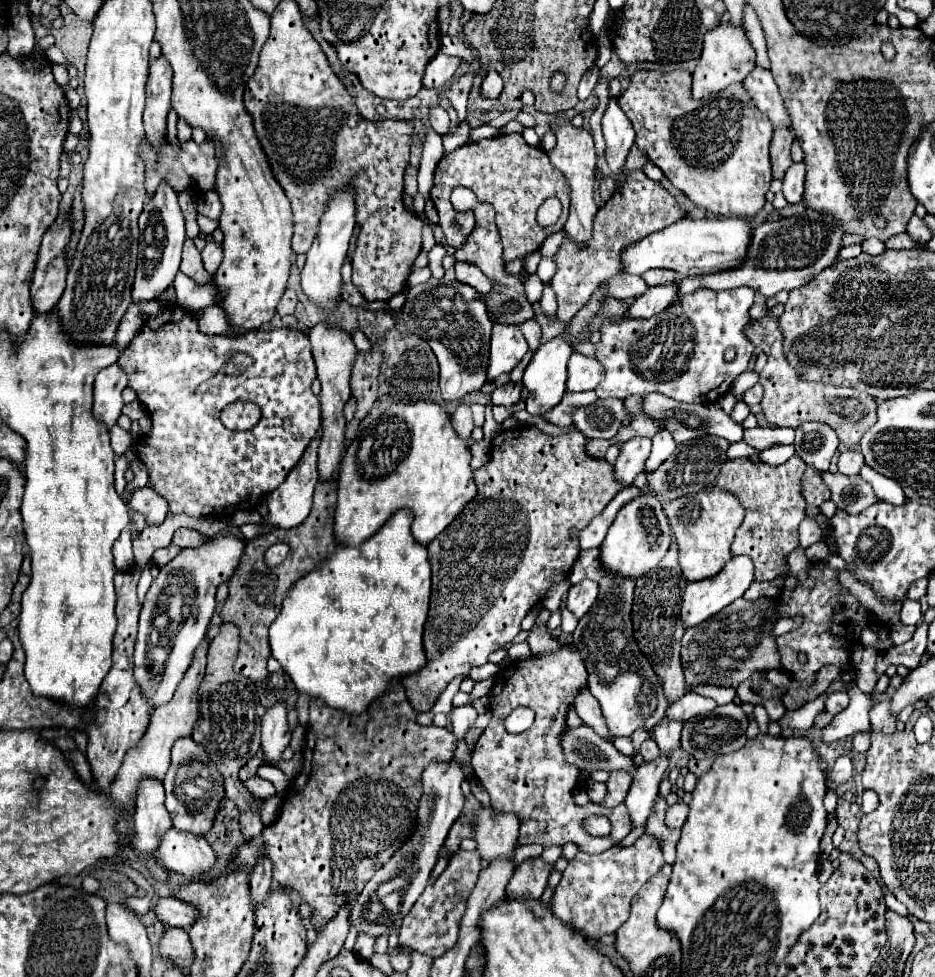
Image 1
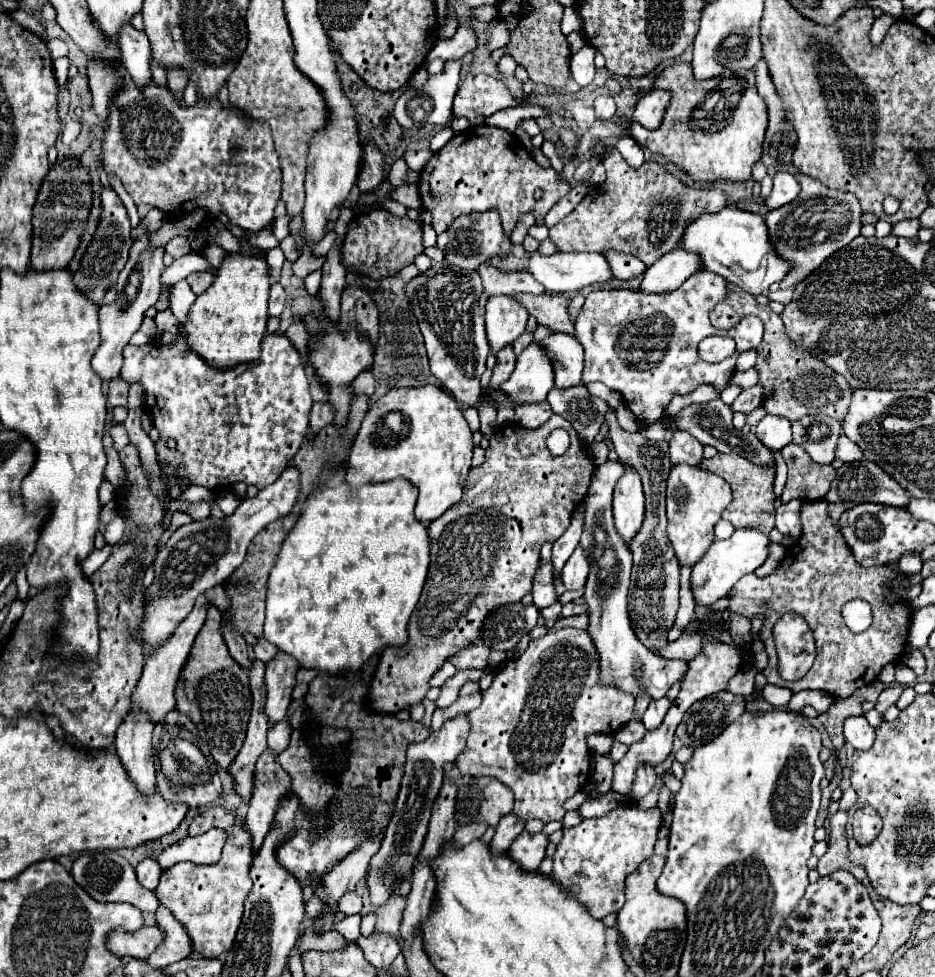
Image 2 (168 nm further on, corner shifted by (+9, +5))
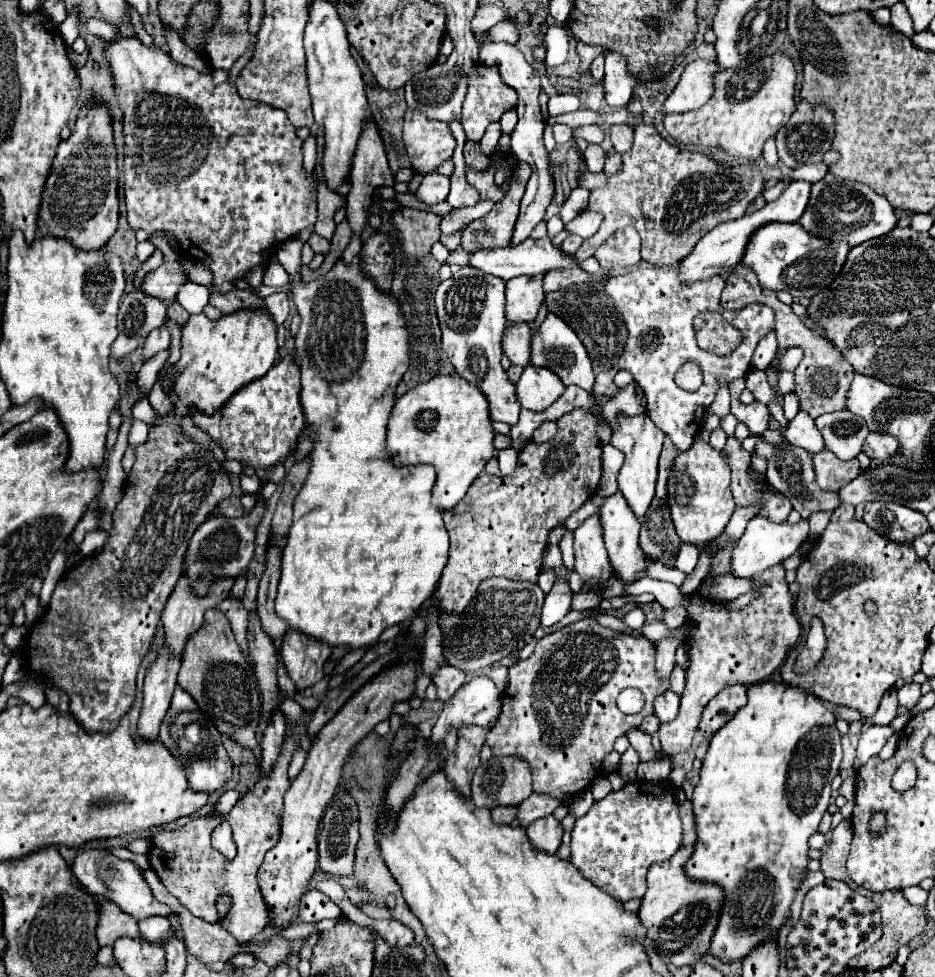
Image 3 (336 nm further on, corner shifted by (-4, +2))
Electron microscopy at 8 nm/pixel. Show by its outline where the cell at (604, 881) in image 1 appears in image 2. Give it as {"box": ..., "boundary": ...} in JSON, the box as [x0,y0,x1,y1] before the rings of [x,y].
{"box":[552,804,662,920],"boundary":[[[624,804],[622,808],[616,808],[614,812],[610,812],[604,818],[582,820],[582,824],[564,832],[564,838],[558,844],[556,854],[554,854],[552,876],[562,888],[568,890],[568,894],[572,894],[576,900],[580,900],[596,920],[602,920],[608,914],[616,914],[624,904],[626,876],[632,874],[642,864],[642,860],[648,860],[654,856],[654,842],[656,842],[656,834],[661,825],[662,815],[658,808],[642,812],[642,810],[634,808],[634,804]]]}

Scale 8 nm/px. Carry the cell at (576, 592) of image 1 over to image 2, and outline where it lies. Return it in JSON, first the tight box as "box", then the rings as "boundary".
{"box":[562,546,590,590],"boundary":[[[578,546],[562,568],[562,582],[564,582],[566,590],[582,590],[584,588],[586,578],[588,578],[588,566],[590,564],[588,564],[582,548]]]}

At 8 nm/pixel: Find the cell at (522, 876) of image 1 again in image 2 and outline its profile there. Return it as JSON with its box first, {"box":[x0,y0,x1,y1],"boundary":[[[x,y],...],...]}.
{"box":[508,832,548,872],"boundary":[[[522,832],[518,836],[518,840],[514,840],[514,844],[510,846],[508,856],[522,870],[534,872],[534,870],[538,870],[542,858],[546,854],[546,846],[548,846],[548,836],[544,836],[542,832],[534,834],[534,836],[530,836],[528,832]]]}

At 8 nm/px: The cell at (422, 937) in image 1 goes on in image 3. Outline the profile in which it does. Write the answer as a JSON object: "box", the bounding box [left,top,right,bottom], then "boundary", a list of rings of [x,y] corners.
{"box":[493,807,517,825],"boundary":[[[497,807],[493,809],[493,821],[499,825],[509,825],[517,817],[517,807]]]}

